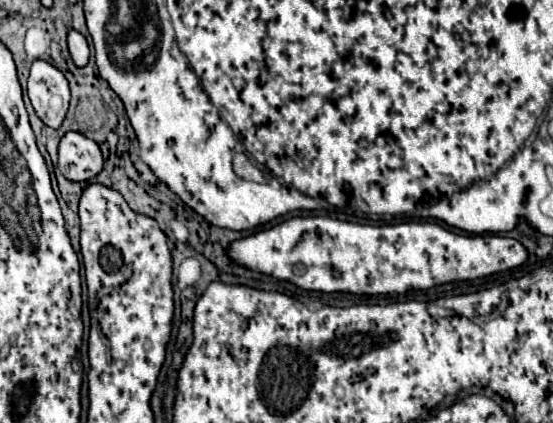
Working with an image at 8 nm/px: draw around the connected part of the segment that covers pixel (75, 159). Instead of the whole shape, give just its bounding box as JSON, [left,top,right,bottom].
[59,131,103,181]

